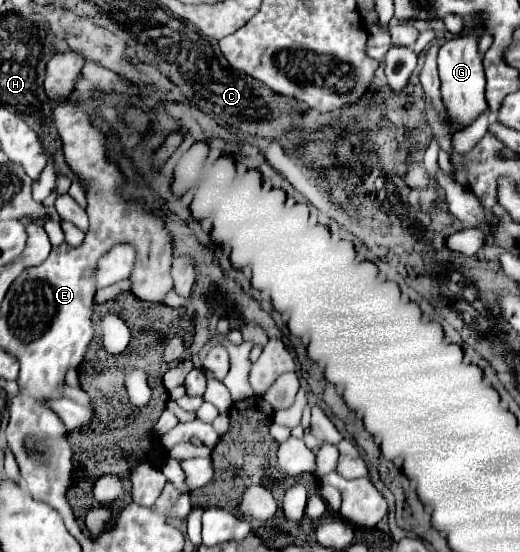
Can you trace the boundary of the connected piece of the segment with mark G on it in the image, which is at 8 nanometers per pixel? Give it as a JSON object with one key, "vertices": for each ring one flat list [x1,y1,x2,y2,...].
{"vertices":[[469,32,465,36,457,34,443,42,439,48,439,76,441,76,441,94,447,106,449,118,467,126,475,120,485,108,485,74,483,74,483,54,479,52,479,34]]}

